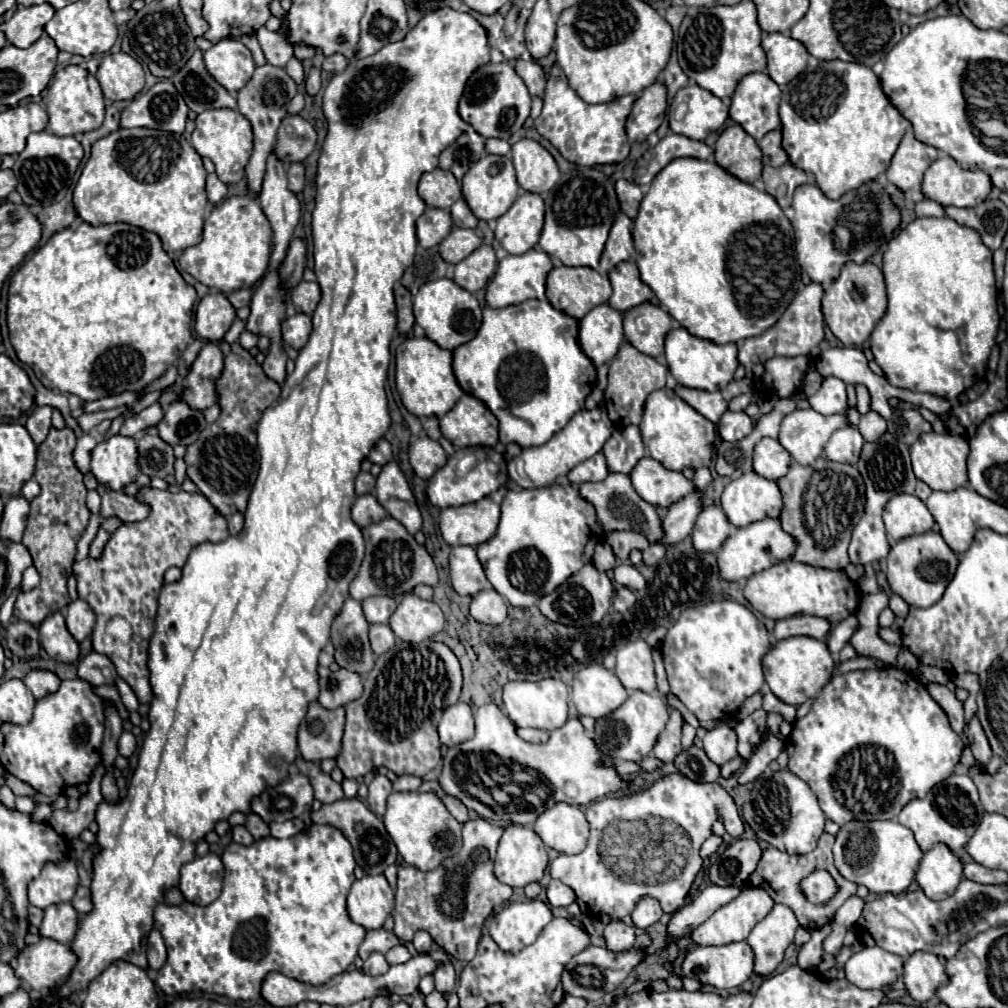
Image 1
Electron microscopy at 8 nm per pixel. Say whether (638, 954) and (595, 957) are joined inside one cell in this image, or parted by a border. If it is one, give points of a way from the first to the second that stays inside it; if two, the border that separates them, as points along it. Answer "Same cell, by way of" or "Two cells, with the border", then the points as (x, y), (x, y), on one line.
Same cell, by way of (614, 966)

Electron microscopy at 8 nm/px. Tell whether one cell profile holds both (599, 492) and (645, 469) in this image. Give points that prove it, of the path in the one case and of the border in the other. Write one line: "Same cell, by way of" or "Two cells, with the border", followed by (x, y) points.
Two cells, with the border (629, 474), (632, 485), (638, 492), (638, 495), (657, 507)

